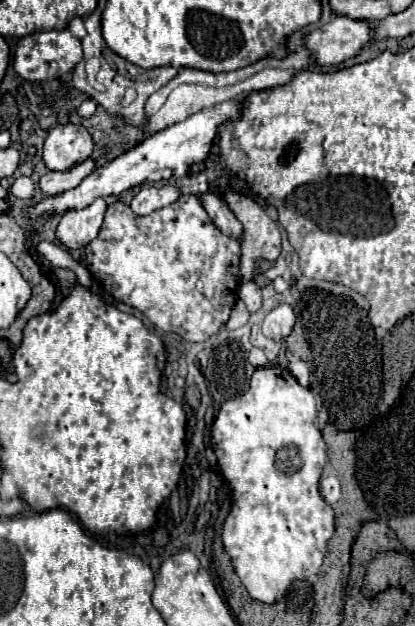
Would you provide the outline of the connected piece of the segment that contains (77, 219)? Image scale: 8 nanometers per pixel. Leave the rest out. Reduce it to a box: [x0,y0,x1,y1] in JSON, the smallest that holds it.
[56,198,106,248]

